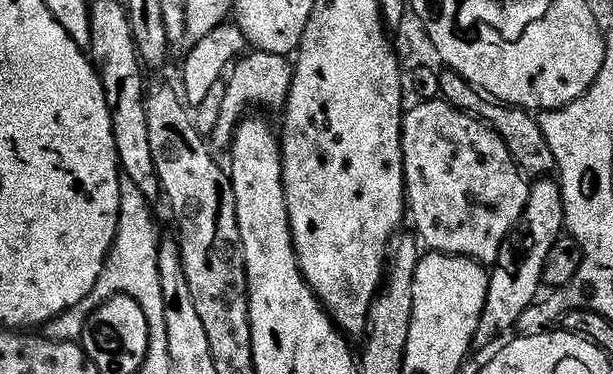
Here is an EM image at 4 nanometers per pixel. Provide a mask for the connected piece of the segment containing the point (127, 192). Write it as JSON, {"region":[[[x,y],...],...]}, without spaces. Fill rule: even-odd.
{"region":[[[128,180],[121,183],[121,215],[117,225],[117,238],[109,250],[109,259],[105,262],[105,270],[99,276],[95,288],[75,308],[52,318],[43,327],[44,337],[52,342],[77,342],[85,333],[85,321],[96,312],[107,300],[116,294],[127,294],[134,298],[145,309],[147,318],[153,318],[153,330],[157,330],[157,342],[161,342],[161,358],[165,358],[165,336],[167,320],[163,304],[163,284],[159,276],[159,233],[153,223],[150,203]]]}

